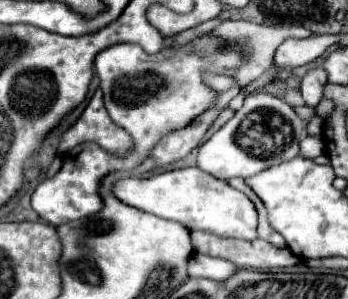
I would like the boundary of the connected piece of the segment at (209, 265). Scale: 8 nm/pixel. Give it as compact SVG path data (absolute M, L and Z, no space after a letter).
M193 254L189 260L189 276L193 278L211 278L211 280L227 280L237 272L237 268L221 258L211 258L203 254Z

